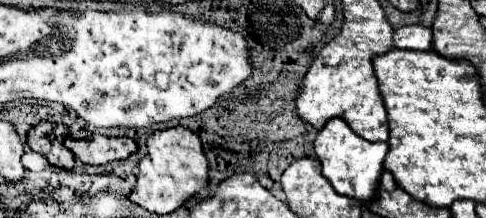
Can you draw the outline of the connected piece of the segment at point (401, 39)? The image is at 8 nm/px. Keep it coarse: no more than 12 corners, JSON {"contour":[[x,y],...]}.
{"contour":[[426,26],[394,30],[394,46],[432,50],[432,30]]}

